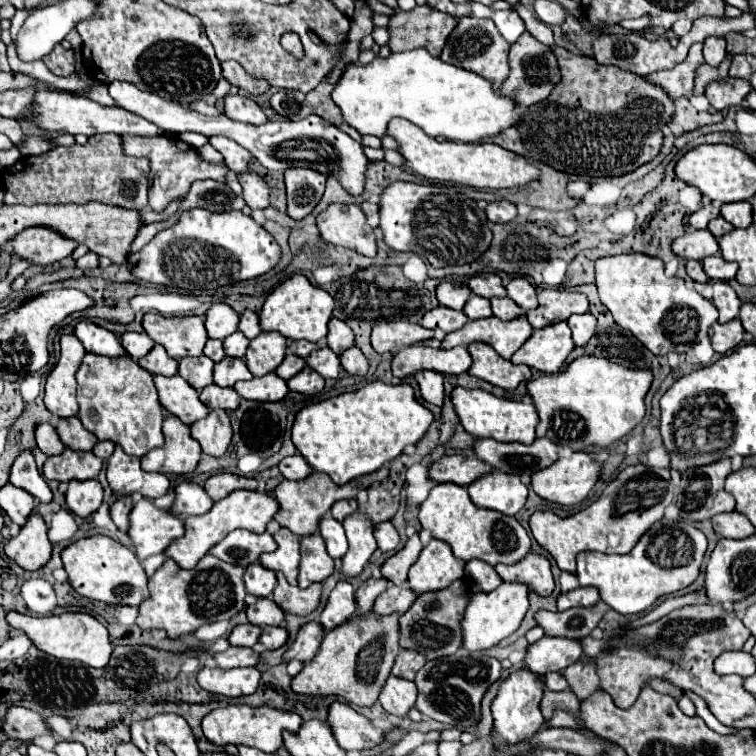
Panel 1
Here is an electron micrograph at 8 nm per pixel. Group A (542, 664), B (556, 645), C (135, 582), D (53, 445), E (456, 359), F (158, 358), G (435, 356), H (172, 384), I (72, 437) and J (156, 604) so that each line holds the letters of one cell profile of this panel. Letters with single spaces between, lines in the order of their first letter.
A B
C
D
E G
F
H
I
J

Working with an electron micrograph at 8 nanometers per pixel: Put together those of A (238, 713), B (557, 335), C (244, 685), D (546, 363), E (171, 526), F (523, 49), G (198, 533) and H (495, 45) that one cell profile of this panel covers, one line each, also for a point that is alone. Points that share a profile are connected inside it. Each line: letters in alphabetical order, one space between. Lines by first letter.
A
B D
C
E
F
G
H

